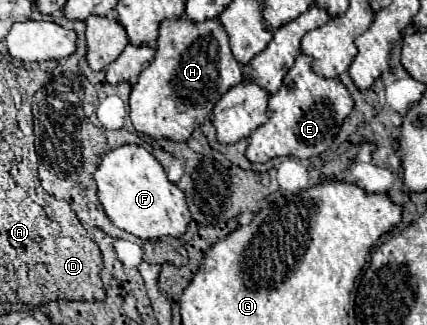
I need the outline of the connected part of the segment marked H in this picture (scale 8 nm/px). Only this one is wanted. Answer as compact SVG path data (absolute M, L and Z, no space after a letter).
M218 19L202 21L198 25L190 25L190 21L162 21L160 25L160 37L154 45L156 55L150 67L146 67L130 91L128 101L128 113L132 119L132 125L138 133L150 137L150 139L172 139L172 141L186 141L196 127L200 127L208 115L212 113L216 101L234 85L242 81L242 65L234 61L234 55L230 53L226 31L218 25Z

